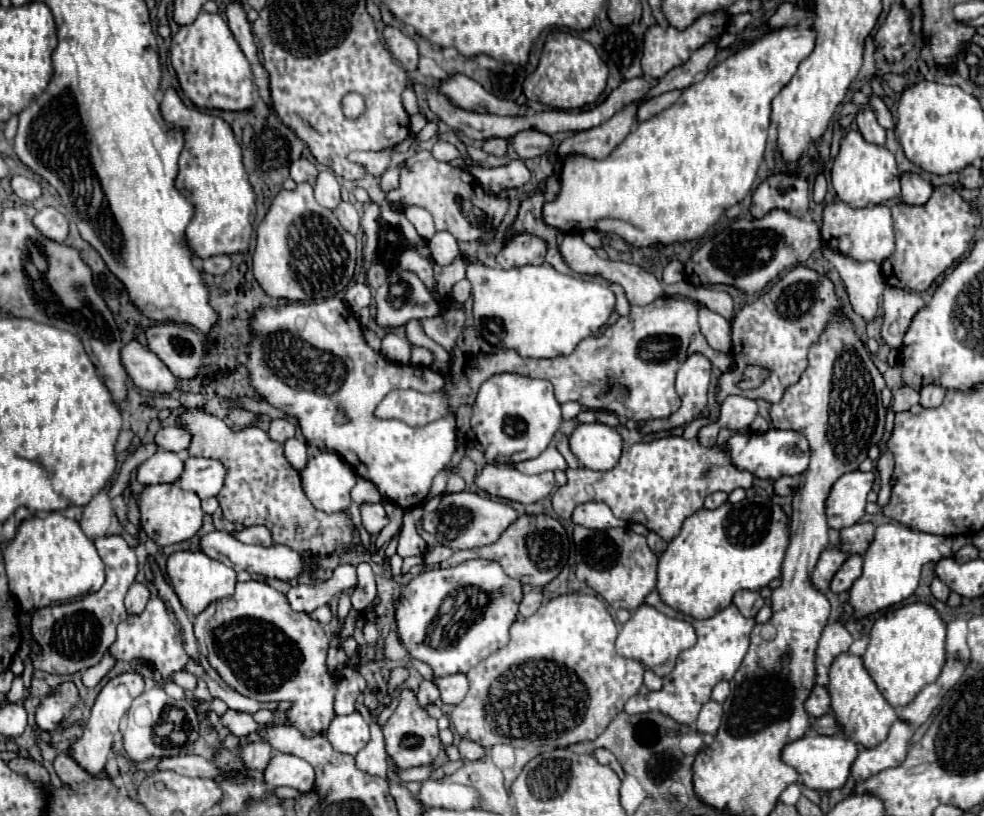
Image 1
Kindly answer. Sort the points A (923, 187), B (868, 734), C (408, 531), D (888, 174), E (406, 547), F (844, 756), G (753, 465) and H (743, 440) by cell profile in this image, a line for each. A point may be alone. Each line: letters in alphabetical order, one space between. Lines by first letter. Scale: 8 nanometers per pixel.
A
B
C E
D
F
G H

